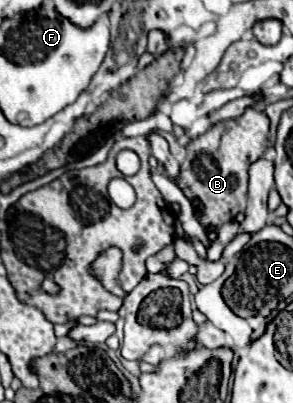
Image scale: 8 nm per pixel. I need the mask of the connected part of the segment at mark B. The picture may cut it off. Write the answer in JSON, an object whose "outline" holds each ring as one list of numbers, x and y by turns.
{"outline":[[247,108,239,118,221,120,213,124,205,134,187,142,187,158,181,164,175,184,193,202,201,202,201,210,195,210,195,218,207,230,217,230,225,222,235,220,247,206,247,170,265,152,269,132,269,118,265,112]]}

